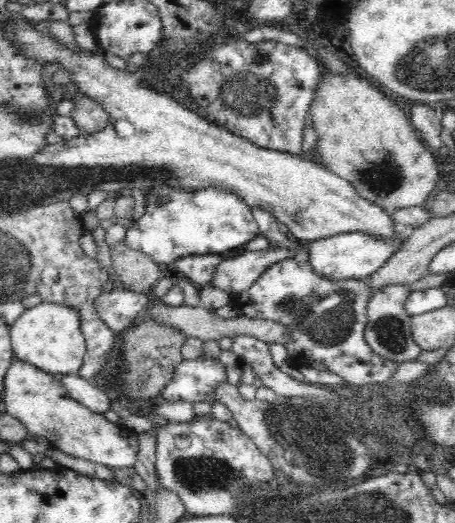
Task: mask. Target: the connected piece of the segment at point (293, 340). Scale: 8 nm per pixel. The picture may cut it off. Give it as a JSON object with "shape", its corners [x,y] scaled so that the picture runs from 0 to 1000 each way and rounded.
{"shape":[[[666,491],[657,497],[635,493],[600,503],[547,553],[512,564],[505,581],[521,598],[530,597],[543,608],[604,614],[637,627],[637,641],[626,656],[635,700],[653,704],[653,698],[670,698],[699,709],[727,709],[754,721],[767,736],[785,738],[787,748],[796,750],[800,736],[851,730],[870,713],[879,696],[824,677],[802,650],[802,633],[811,618],[807,583],[815,564],[820,554],[809,547],[809,530],[758,537],[714,533],[701,530],[681,501]]]}

